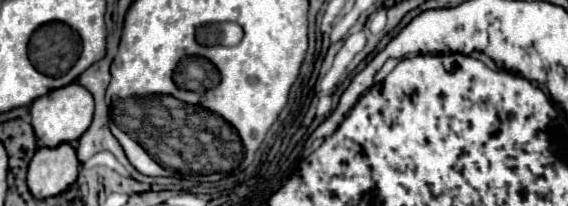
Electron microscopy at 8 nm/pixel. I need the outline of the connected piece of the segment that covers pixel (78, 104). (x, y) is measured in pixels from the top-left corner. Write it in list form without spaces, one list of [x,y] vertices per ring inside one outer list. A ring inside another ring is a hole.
[[[71,83],[63,89],[55,89],[53,93],[47,93],[45,97],[39,97],[29,107],[31,111],[31,125],[33,131],[43,147],[57,147],[61,143],[73,143],[89,129],[93,121],[93,95],[81,87],[79,83]]]

